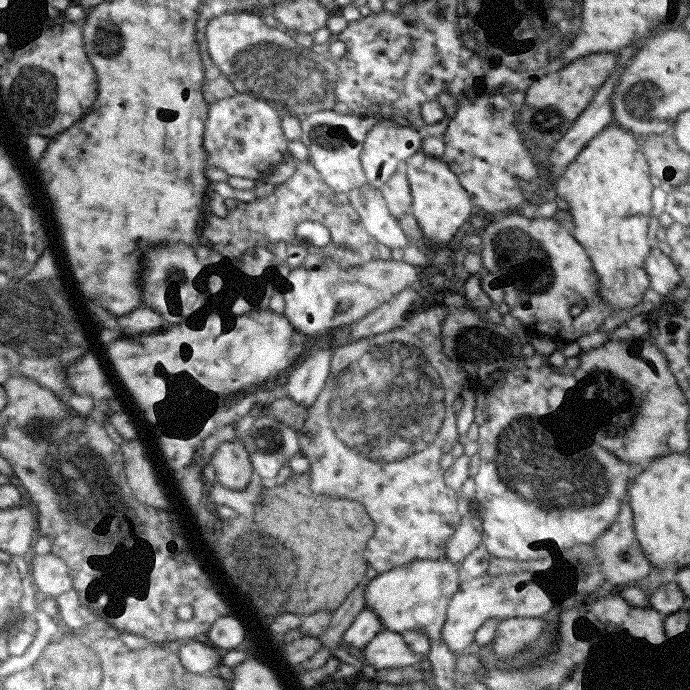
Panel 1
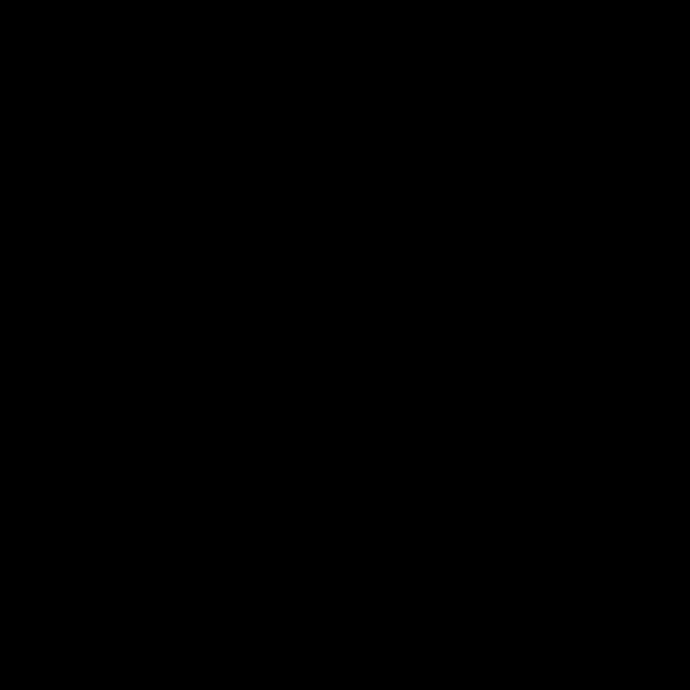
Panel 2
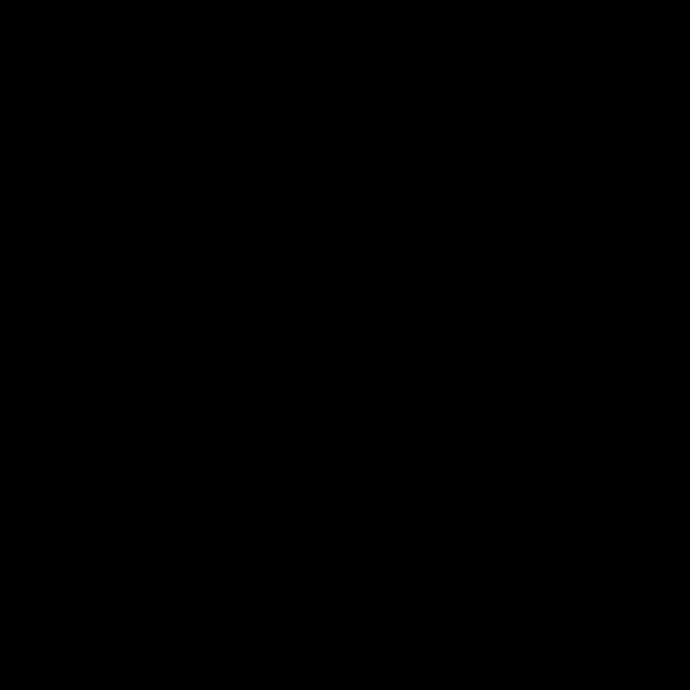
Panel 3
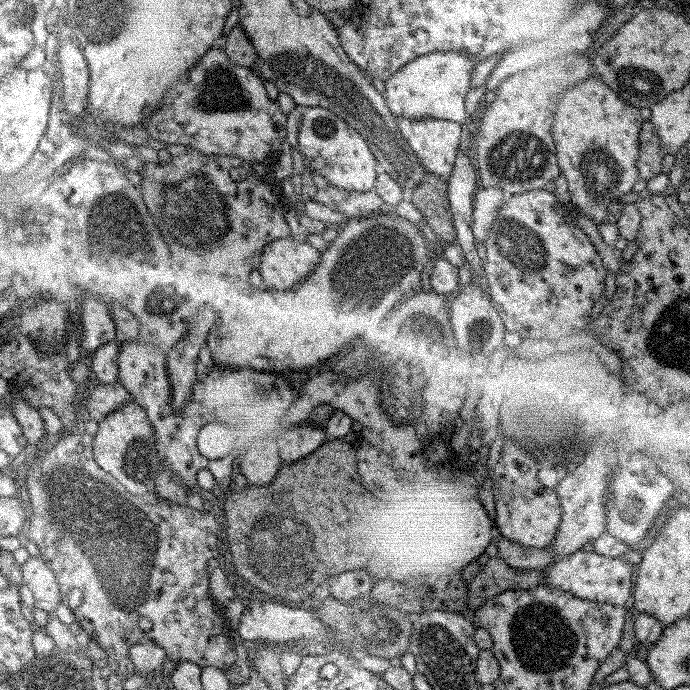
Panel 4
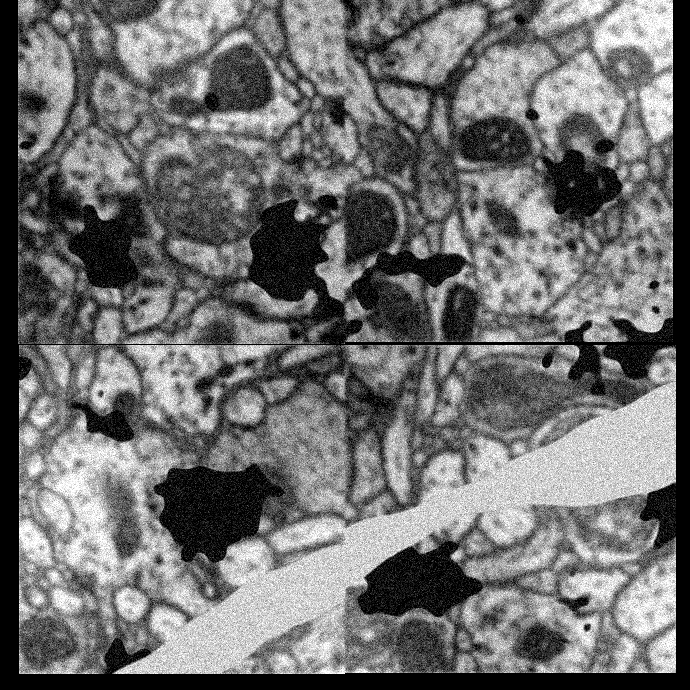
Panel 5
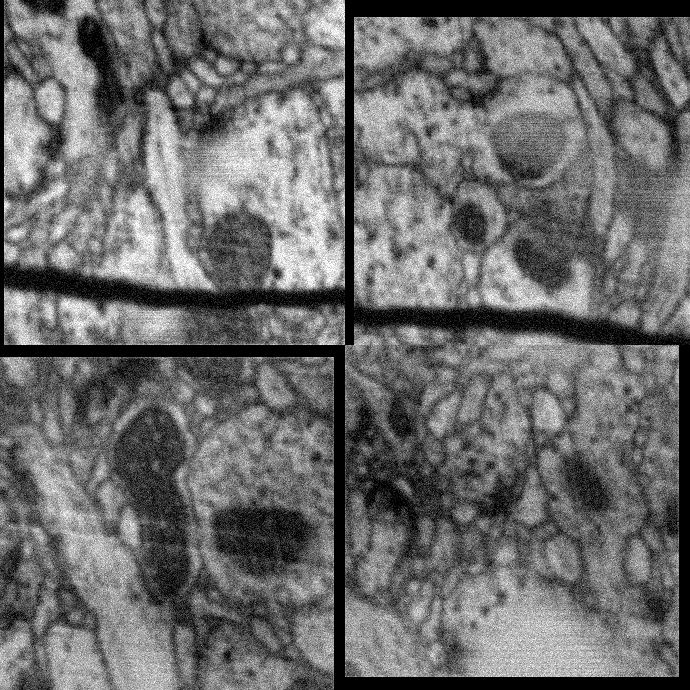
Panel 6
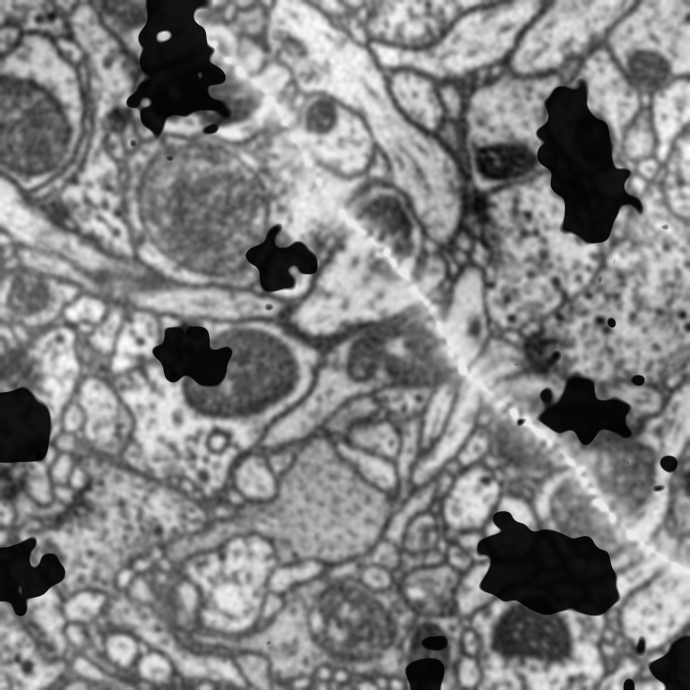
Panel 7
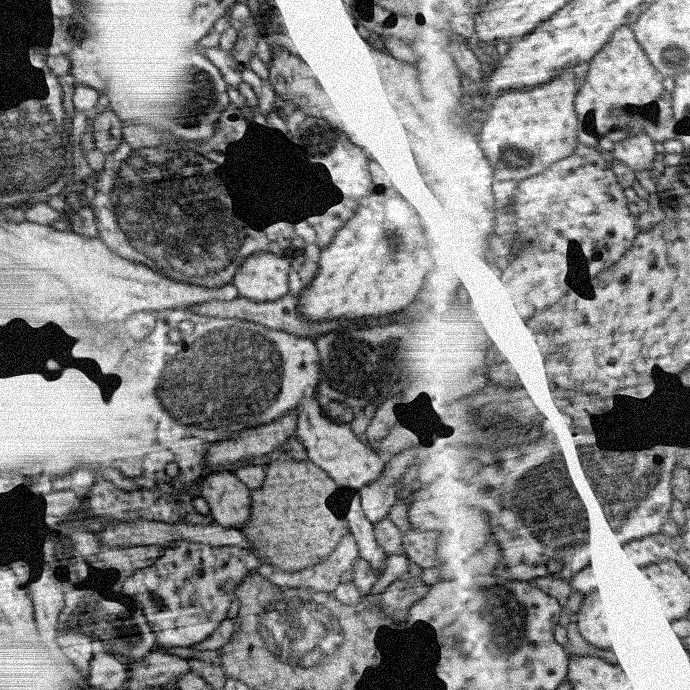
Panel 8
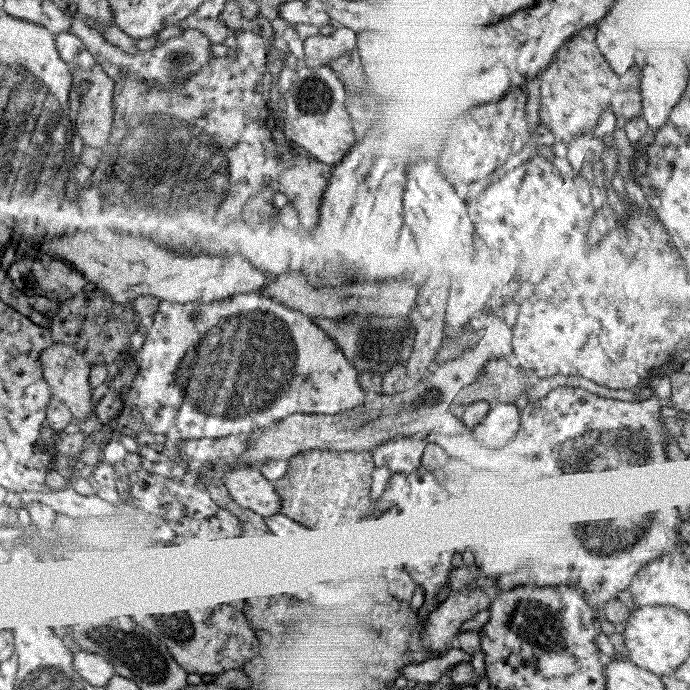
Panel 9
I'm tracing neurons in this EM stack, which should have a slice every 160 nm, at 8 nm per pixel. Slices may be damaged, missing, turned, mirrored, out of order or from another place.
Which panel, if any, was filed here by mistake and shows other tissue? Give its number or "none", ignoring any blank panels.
6

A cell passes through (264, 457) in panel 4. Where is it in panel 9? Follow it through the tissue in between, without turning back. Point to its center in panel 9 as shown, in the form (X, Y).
(251, 492)

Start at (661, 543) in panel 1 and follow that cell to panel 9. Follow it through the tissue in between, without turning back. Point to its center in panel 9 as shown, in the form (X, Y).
(660, 640)

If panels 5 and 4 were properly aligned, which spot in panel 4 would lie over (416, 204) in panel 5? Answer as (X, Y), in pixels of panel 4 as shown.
(436, 230)

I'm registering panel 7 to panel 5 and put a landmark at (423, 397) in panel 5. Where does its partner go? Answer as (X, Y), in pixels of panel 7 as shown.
(451, 432)

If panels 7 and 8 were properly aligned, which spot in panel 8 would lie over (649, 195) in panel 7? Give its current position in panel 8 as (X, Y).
(685, 180)

